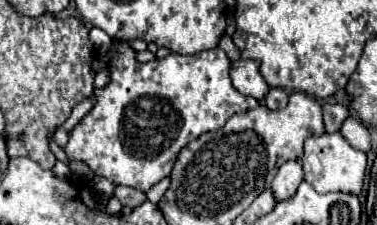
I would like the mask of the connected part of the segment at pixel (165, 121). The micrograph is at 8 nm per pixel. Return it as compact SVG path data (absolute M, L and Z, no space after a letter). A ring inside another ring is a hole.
M119 40L113 44L109 60L109 82L103 88L93 90L95 104L83 116L83 120L69 132L65 154L69 160L85 162L97 176L107 178L115 186L129 186L147 192L151 186L169 176L173 162L183 146L199 138L205 132L219 130L237 112L257 108L259 102L251 96L237 92L231 84L231 60L221 48L197 52L193 56L169 54L167 58L153 62L137 62L135 50L129 42Z

